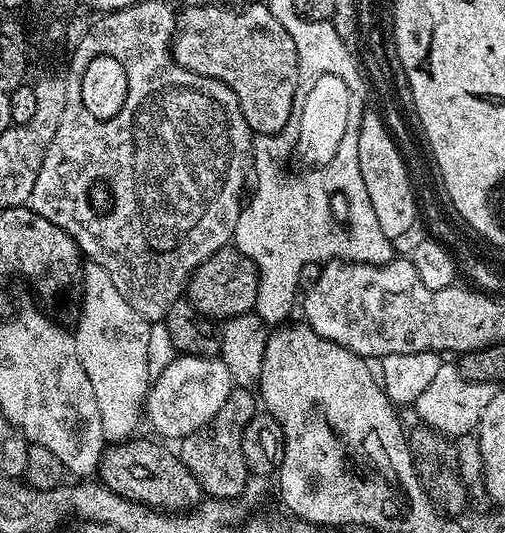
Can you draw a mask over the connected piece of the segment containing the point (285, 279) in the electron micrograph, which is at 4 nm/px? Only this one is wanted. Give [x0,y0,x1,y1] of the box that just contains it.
[233,127,395,328]

